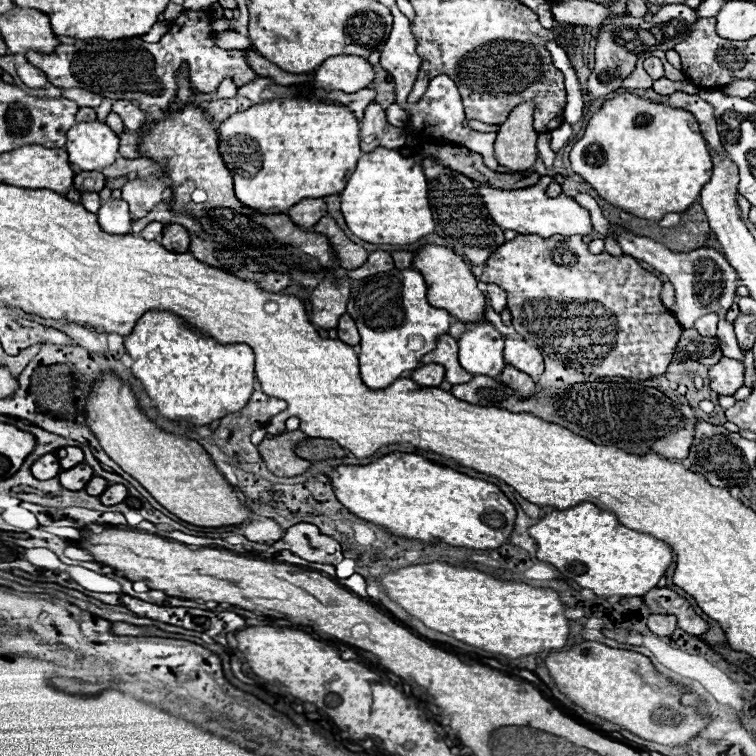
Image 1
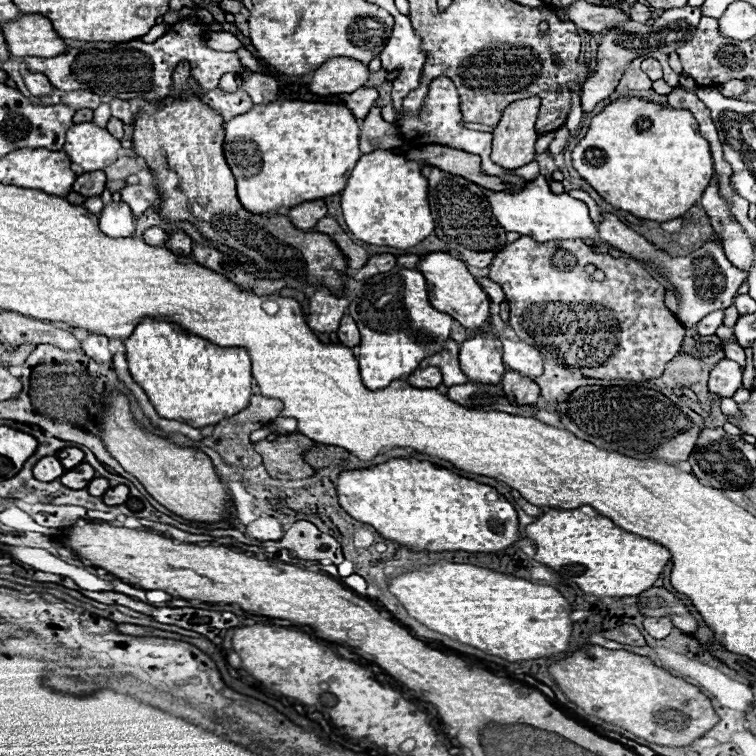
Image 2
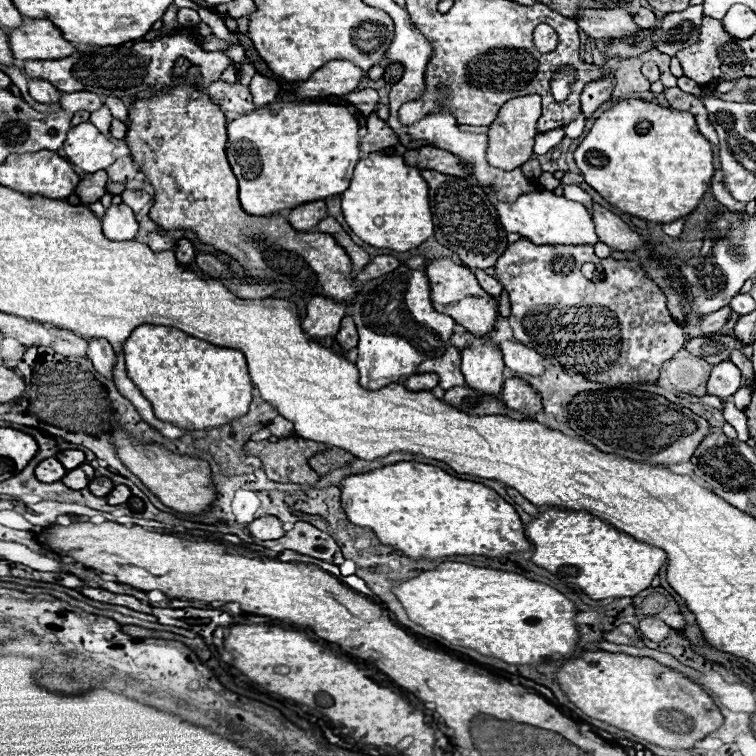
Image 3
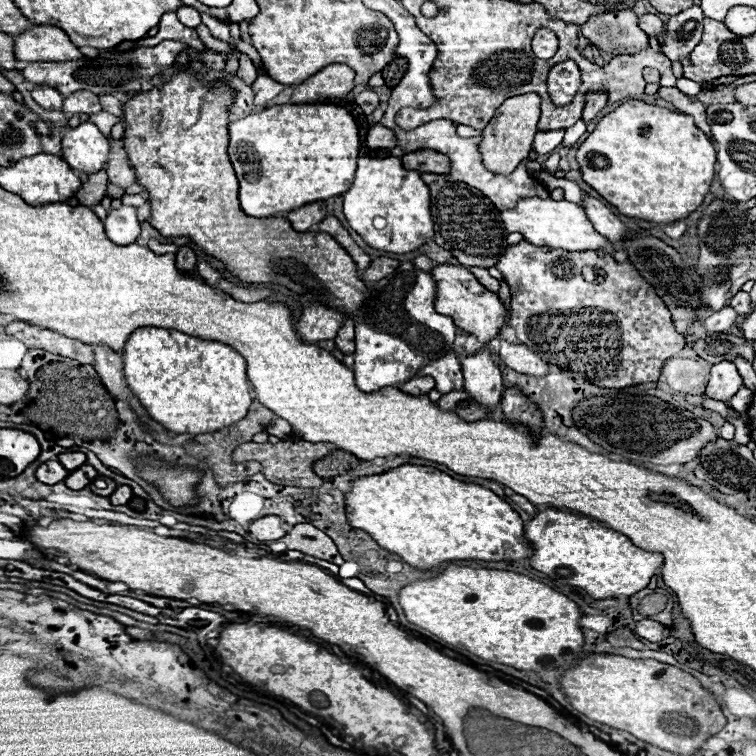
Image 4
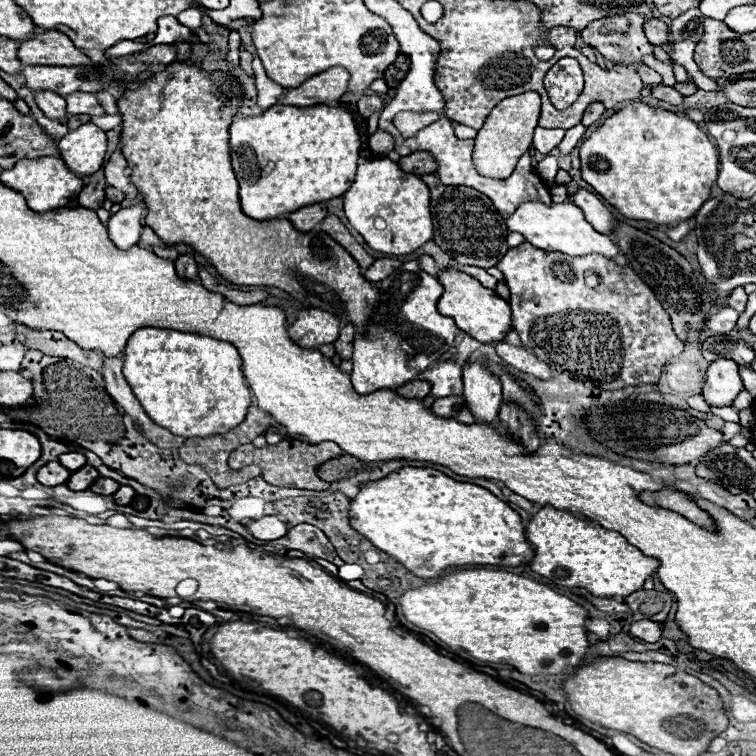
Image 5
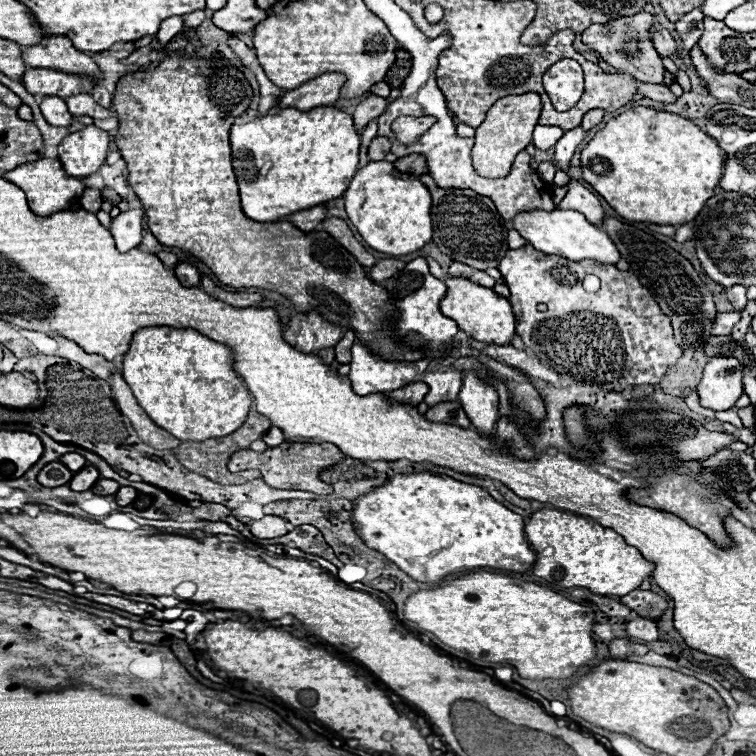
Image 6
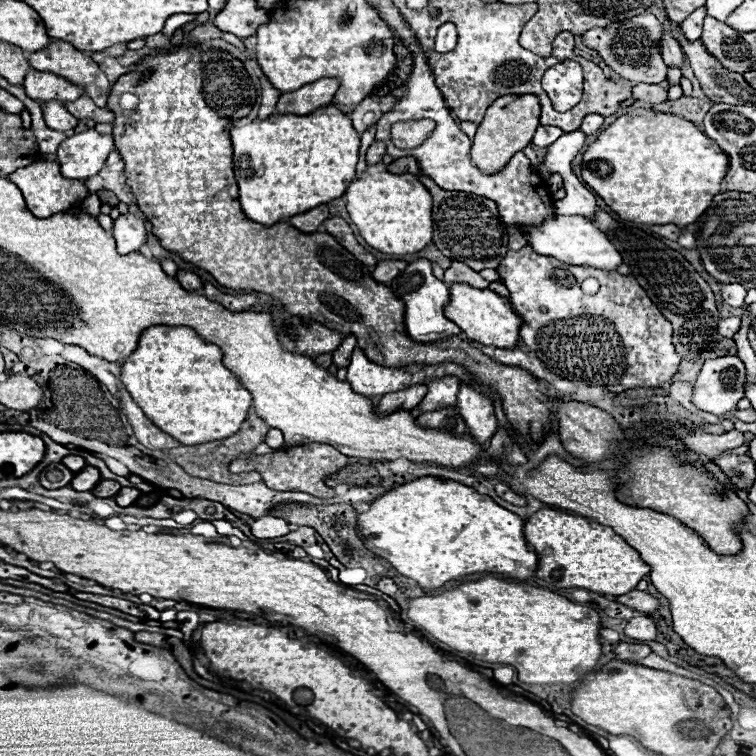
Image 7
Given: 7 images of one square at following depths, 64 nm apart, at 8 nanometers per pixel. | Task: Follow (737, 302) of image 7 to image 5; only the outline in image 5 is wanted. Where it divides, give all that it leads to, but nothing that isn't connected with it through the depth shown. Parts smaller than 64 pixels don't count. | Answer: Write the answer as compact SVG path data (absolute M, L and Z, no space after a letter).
M736 288L736 290L728 296L728 306L732 306L732 308L738 310L738 312L744 312L746 302L748 302L748 294L744 292L744 288Z

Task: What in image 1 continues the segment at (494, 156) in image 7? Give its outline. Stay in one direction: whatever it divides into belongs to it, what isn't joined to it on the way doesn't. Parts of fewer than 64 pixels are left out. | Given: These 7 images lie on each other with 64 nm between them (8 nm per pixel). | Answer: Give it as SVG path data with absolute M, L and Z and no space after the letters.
M532 102L520 104L510 112L508 120L500 124L498 138L494 142L494 152L498 164L508 168L510 172L528 170L538 158L536 150L538 132L532 128L532 114L534 114Z

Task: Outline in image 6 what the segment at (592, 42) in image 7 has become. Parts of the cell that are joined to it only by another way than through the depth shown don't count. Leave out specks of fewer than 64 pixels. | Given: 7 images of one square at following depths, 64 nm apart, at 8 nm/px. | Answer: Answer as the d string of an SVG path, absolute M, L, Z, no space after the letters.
M640 12L626 18L616 18L606 24L592 24L588 30L582 32L582 42L596 50L608 64L612 64L616 70L622 70L626 74L632 74L640 82L662 82L664 66L648 38L648 28L654 24L654 16L648 12Z

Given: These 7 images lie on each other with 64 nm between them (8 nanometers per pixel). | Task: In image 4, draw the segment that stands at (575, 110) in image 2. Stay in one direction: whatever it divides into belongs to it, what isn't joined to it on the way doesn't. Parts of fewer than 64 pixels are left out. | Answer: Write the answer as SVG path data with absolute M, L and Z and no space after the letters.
M580 120L580 122L576 122L574 126L570 126L570 128L566 128L566 136L564 136L564 144L566 146L572 146L582 134L586 132L586 124Z

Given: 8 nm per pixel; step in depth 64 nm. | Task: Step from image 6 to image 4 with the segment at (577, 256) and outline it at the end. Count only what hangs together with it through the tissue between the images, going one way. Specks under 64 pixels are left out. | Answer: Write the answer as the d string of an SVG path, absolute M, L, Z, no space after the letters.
M538 196L520 198L514 208L502 210L500 214L508 232L520 232L524 240L534 246L550 246L564 250L598 250L608 246L606 238L596 234L592 222L586 218L586 210L580 204L572 204L568 200L552 200Z

